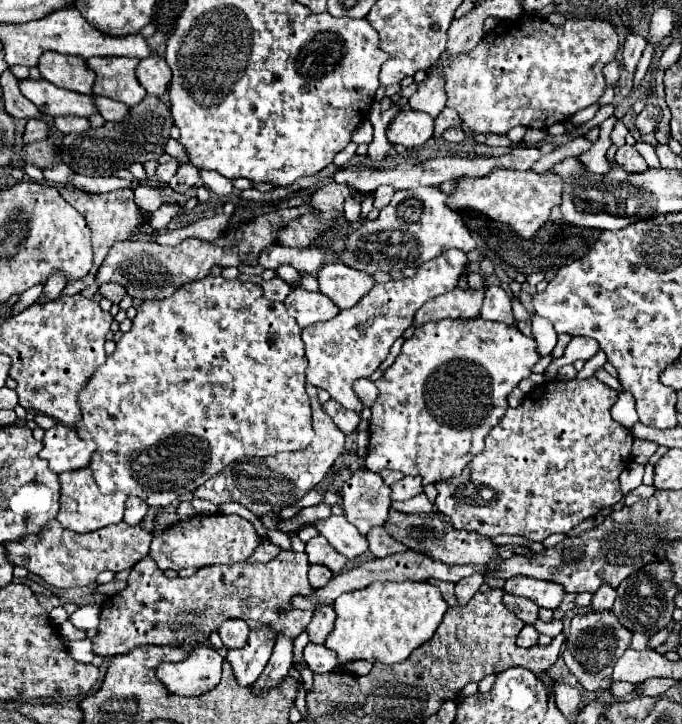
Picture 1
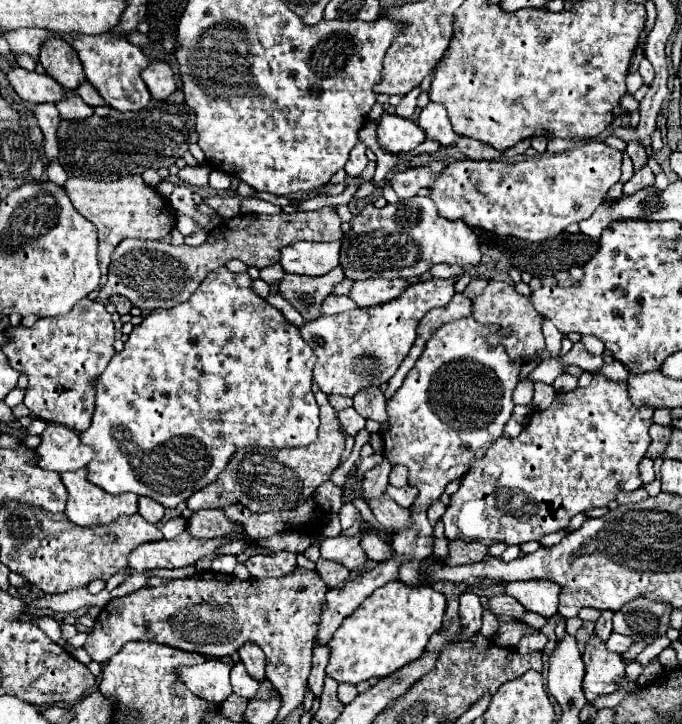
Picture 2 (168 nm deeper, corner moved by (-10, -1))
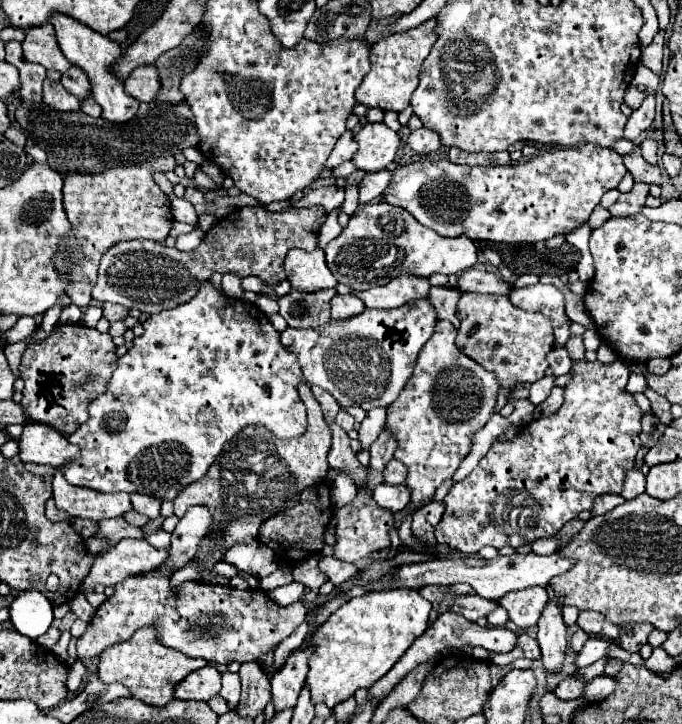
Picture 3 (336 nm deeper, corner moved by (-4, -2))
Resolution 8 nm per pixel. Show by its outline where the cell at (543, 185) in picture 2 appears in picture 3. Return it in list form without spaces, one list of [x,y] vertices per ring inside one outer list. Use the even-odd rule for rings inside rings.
[[[582,144],[534,156],[526,162],[510,166],[458,166],[450,160],[424,160],[392,168],[394,182],[386,188],[384,202],[408,210],[420,224],[432,228],[440,236],[468,236],[470,240],[532,244],[548,240],[556,234],[568,234],[584,224],[598,206],[602,194],[616,188],[626,174],[626,166],[618,154],[598,144]]]

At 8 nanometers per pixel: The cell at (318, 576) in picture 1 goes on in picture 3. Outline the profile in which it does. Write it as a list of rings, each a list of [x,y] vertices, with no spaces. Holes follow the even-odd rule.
[[[334,556],[322,558],[322,560],[320,560],[320,570],[328,574],[328,578],[330,578],[330,582],[332,582],[334,586],[338,586],[338,584],[342,584],[342,582],[346,582],[346,580],[350,580],[352,576],[358,574],[358,568],[356,568],[354,564],[344,562],[344,560],[338,560],[338,558],[334,558]]]

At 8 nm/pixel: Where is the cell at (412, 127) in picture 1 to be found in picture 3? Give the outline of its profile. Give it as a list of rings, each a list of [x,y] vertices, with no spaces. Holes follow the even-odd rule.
[[[364,124],[360,132],[354,134],[358,142],[358,150],[352,158],[354,166],[364,172],[386,170],[402,146],[398,134],[390,130],[386,124]]]

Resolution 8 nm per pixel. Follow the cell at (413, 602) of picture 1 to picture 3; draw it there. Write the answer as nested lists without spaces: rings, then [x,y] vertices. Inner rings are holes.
[[[398,588],[388,592],[368,592],[342,604],[312,636],[298,648],[314,646],[308,662],[306,686],[314,704],[324,702],[328,708],[348,700],[358,688],[370,688],[378,682],[428,628],[432,604],[418,590]]]

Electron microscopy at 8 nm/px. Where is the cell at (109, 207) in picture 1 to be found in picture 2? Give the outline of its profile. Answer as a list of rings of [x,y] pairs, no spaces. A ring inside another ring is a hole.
[[[140,175],[122,177],[118,181],[84,181],[84,179],[68,179],[64,185],[72,205],[96,225],[98,241],[102,249],[102,285],[106,279],[106,271],[110,265],[110,257],[120,241],[126,237],[140,237],[140,239],[164,239],[174,223],[176,213],[168,201],[164,201],[158,193],[154,193]]]

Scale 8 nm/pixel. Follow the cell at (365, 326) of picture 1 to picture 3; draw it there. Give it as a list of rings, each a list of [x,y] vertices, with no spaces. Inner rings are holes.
[[[418,300],[394,310],[366,310],[348,320],[330,320],[316,330],[286,328],[280,334],[280,342],[298,356],[304,380],[330,392],[340,408],[360,406],[372,410],[378,406],[388,408],[398,398],[434,326],[434,308],[428,300]]]

